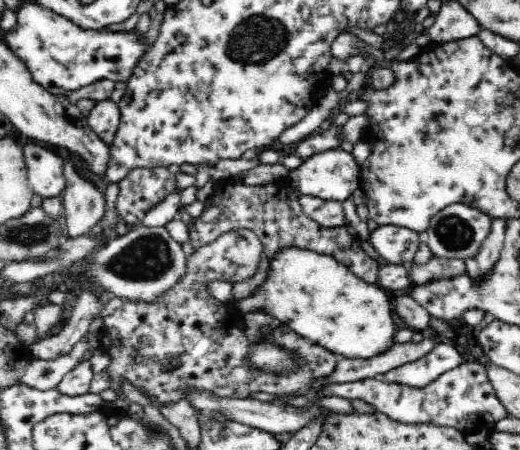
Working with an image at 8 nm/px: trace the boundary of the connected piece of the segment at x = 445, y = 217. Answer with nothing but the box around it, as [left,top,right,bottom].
[424,202,491,259]

